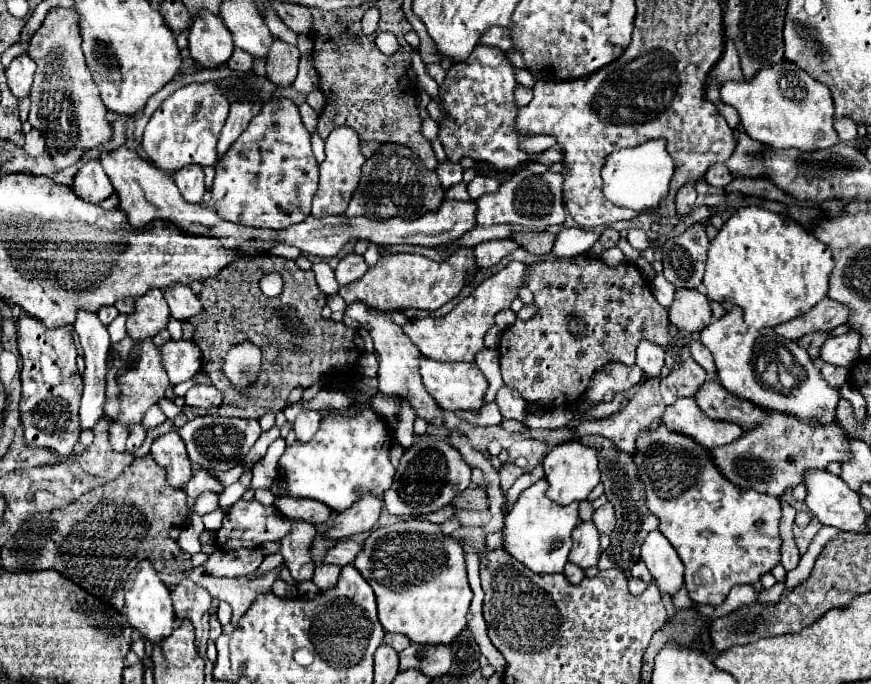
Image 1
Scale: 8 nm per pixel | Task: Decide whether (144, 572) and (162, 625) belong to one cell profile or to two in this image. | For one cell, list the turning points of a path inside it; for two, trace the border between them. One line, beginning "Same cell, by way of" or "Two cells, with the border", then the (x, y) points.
Same cell, by way of (153, 585)

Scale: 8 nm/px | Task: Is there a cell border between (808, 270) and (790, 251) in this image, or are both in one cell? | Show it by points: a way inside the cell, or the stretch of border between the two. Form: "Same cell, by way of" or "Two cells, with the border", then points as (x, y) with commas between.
Same cell, by way of (814, 263)

